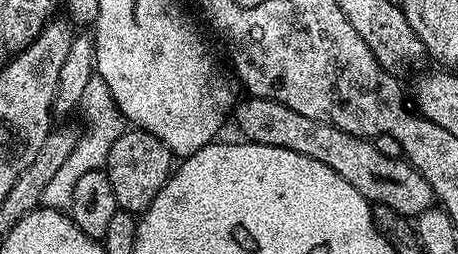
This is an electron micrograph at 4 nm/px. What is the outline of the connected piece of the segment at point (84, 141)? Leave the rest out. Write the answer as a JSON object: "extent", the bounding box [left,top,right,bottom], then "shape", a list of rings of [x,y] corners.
{"extent":[42,77,125,209],"shape":[[[93,77],[87,85],[85,91],[81,93],[78,110],[83,111],[83,119],[87,122],[87,132],[84,130],[79,136],[77,145],[73,153],[57,169],[57,174],[49,180],[49,185],[45,185],[42,206],[56,209],[70,208],[73,189],[77,185],[77,177],[81,177],[90,171],[98,171],[104,166],[109,157],[109,149],[113,149],[113,141],[121,137],[125,130],[125,120],[119,111],[119,106],[113,101],[105,81],[98,77]]]}

